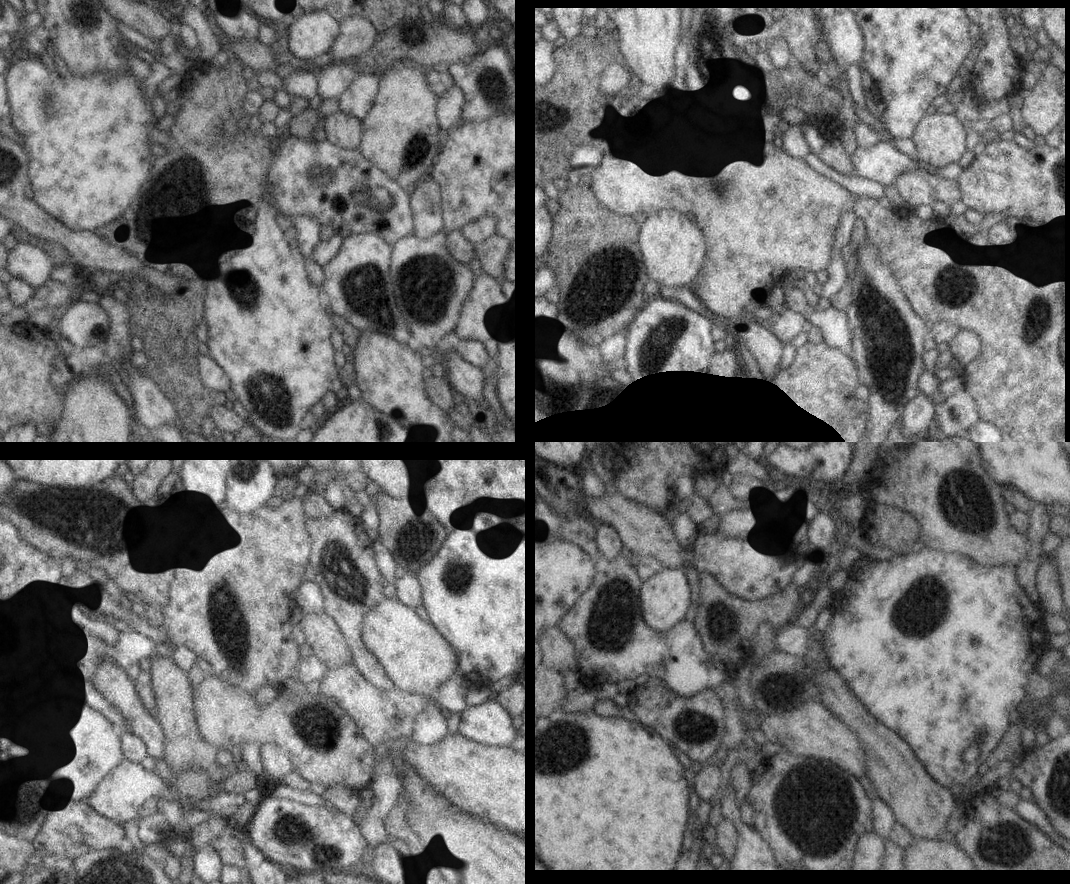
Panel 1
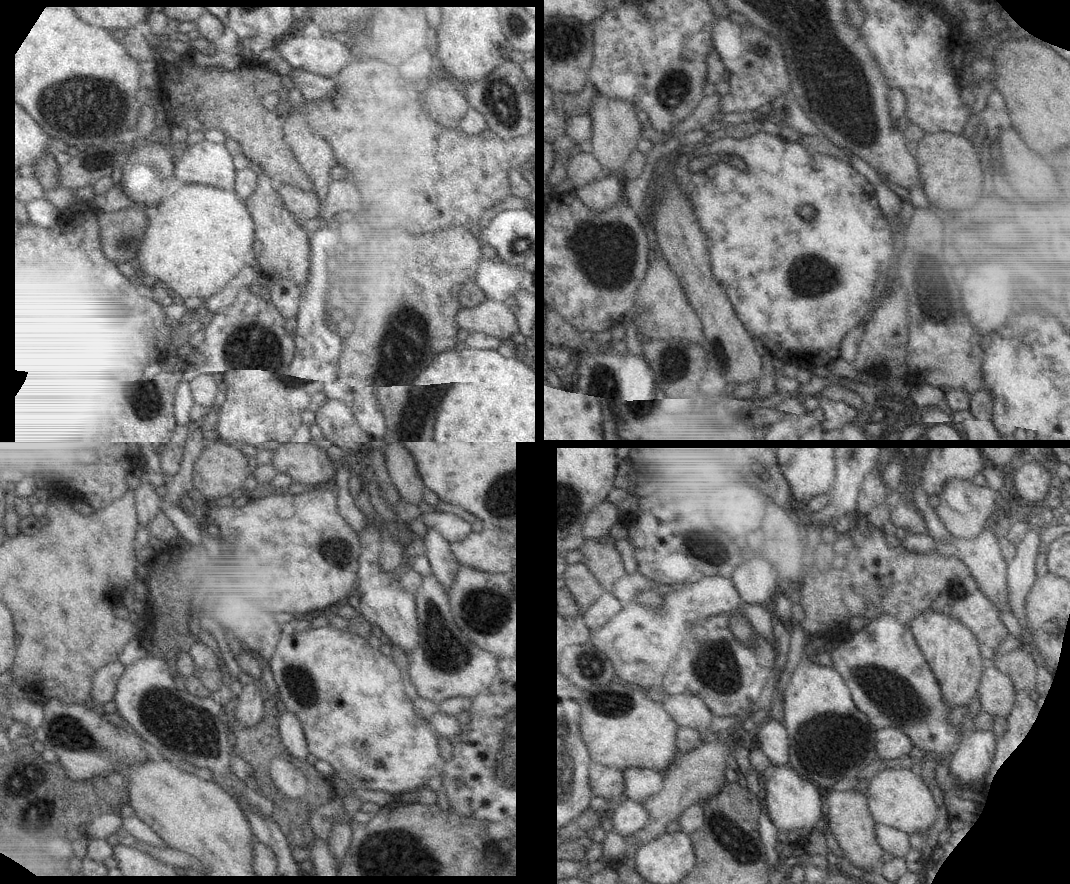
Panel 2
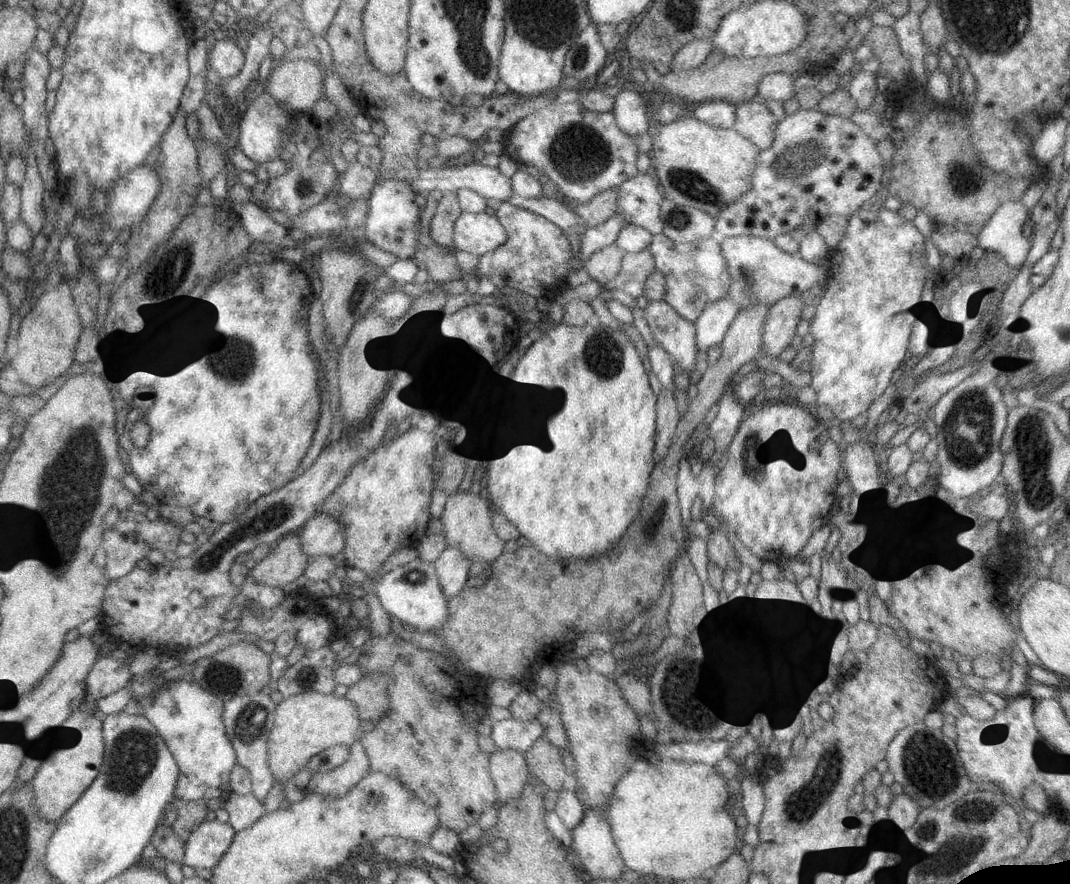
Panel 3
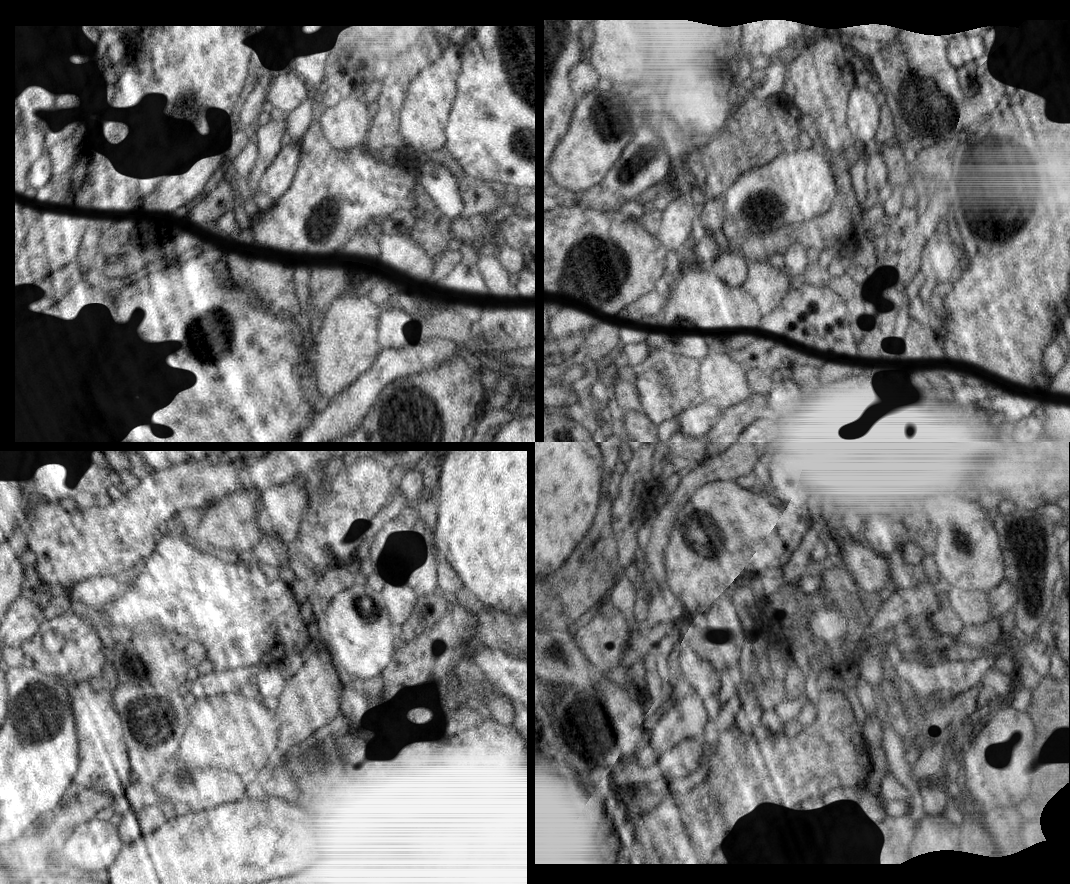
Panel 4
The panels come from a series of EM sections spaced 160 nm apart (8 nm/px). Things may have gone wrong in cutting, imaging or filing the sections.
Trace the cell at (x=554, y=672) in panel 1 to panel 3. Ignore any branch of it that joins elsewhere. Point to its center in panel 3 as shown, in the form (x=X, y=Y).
(x=601, y=267)

